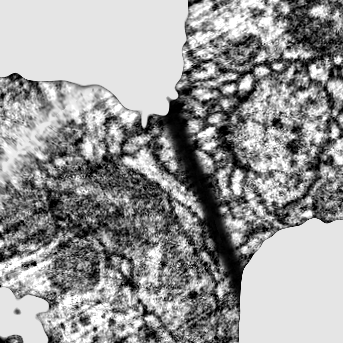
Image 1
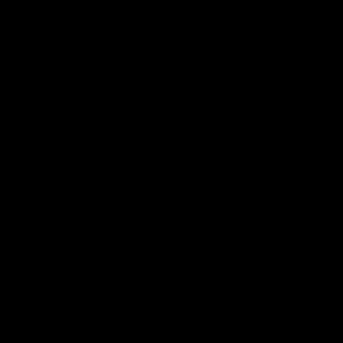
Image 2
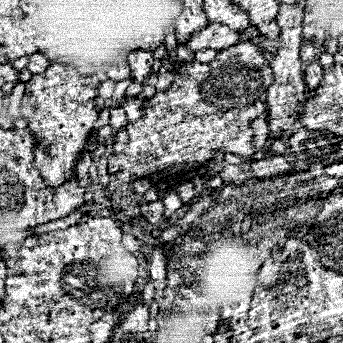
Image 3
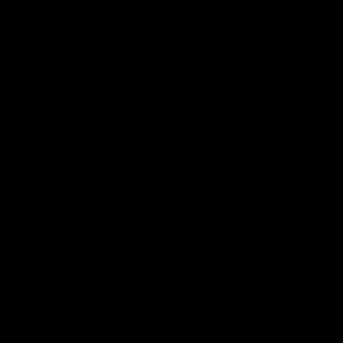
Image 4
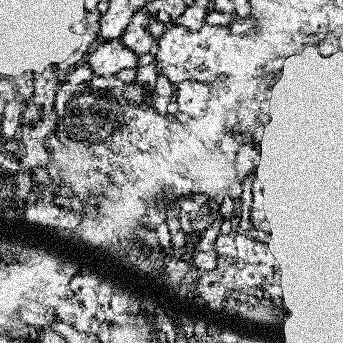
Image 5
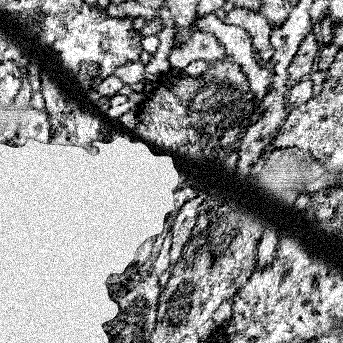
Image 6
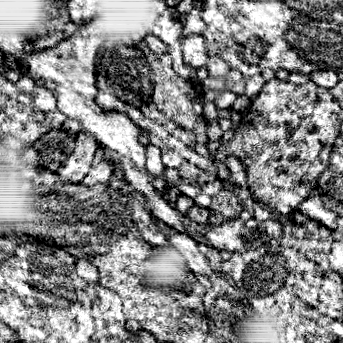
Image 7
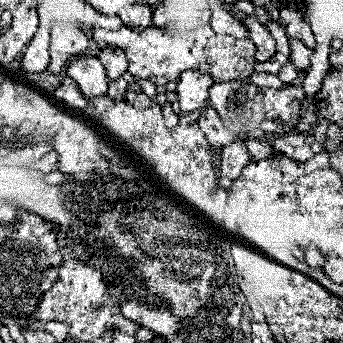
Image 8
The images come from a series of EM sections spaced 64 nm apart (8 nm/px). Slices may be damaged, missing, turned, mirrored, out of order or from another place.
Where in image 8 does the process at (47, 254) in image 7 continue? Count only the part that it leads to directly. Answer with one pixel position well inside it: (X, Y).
(77, 297)

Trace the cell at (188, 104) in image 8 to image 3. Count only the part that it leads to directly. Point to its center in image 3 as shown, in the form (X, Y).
(140, 61)

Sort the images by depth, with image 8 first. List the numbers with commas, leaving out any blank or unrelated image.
8, 5, 3, 6, 1, 7

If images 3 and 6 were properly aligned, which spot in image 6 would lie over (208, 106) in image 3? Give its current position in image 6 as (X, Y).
(195, 132)

